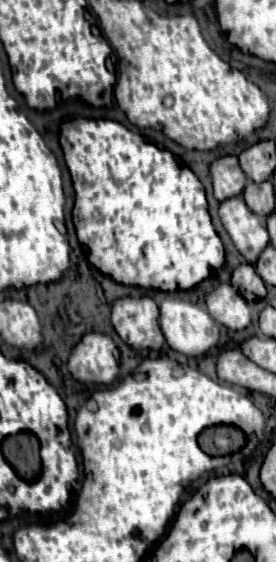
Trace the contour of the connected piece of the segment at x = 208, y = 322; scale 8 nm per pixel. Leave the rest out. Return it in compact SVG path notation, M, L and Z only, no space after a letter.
M166 298L160 304L160 328L166 344L190 358L204 356L220 340L220 330L212 316L180 298Z

